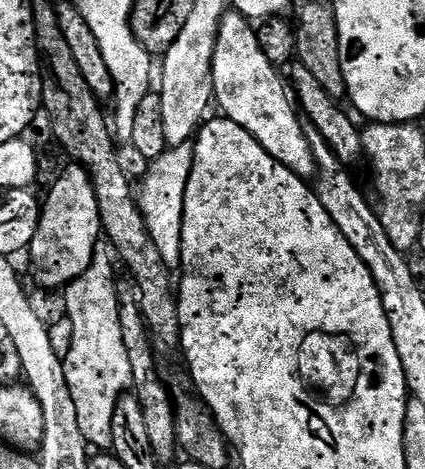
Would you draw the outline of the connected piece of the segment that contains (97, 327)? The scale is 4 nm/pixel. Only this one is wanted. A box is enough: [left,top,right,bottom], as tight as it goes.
[62,247,132,450]

